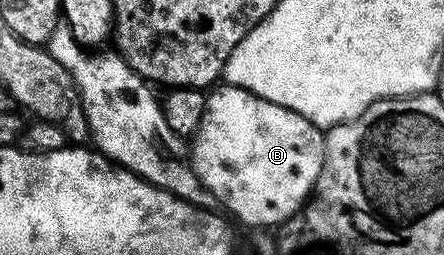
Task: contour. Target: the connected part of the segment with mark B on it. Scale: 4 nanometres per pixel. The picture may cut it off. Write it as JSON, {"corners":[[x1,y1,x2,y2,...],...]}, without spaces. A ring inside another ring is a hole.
{"corners":[[213,87,207,93,206,114,202,114,200,128,190,144,192,168,217,205,225,208,225,213,233,212,242,223,253,224,256,230,275,229,296,215,312,195,312,185,319,178,324,161,324,132,302,118,302,114,264,100,244,88,220,87]]}

